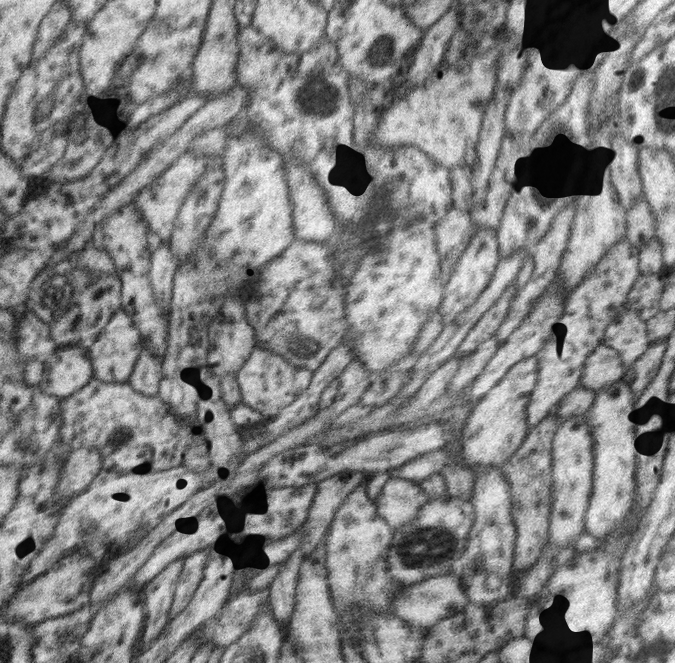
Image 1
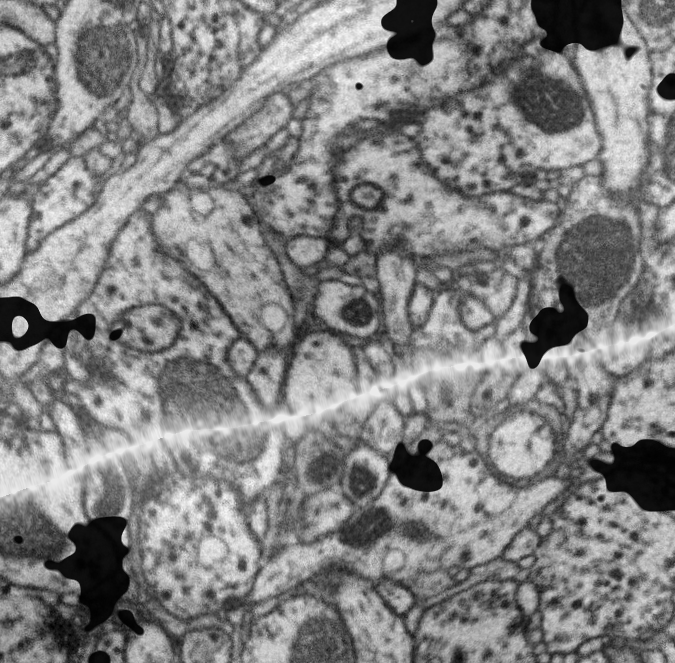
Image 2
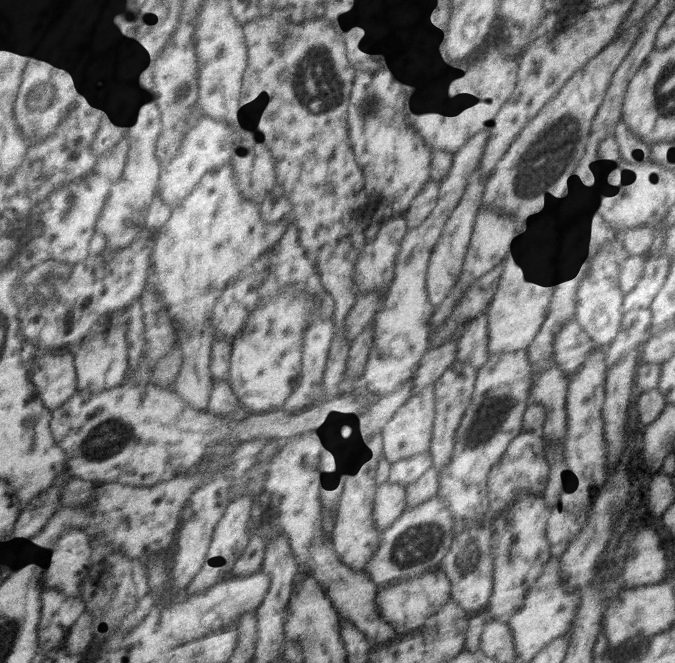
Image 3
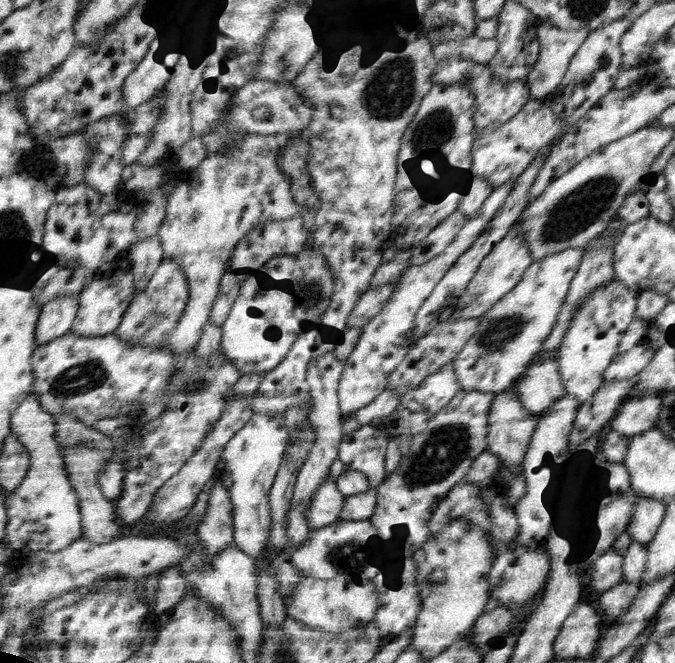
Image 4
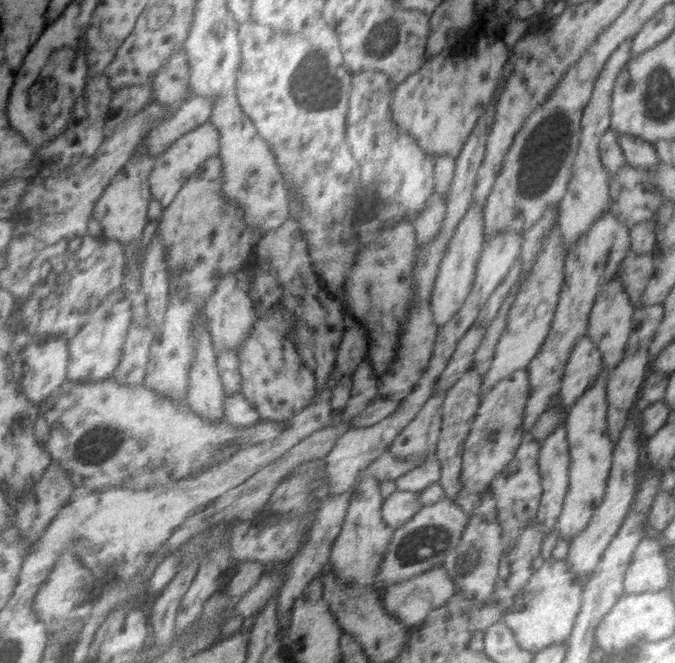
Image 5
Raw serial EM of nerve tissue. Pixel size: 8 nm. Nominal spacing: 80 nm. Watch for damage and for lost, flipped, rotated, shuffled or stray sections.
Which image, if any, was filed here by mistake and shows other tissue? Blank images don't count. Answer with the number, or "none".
2

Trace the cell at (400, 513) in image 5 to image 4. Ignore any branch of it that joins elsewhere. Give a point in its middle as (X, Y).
(328, 503)

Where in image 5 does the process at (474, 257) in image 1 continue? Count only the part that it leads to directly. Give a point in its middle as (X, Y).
(454, 285)

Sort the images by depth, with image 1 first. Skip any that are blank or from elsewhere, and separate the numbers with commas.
1, 5, 3, 4

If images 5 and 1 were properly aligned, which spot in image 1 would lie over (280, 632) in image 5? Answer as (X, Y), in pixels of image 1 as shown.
(278, 600)

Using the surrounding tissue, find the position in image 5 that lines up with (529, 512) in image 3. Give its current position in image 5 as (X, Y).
(528, 520)

